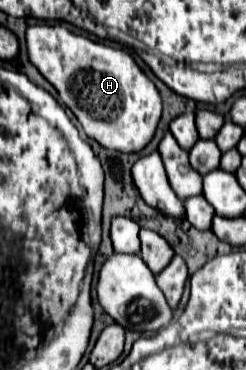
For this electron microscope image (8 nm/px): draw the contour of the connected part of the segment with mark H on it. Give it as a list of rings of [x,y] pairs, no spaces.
[[[60,23],[29,26],[26,47],[32,65],[56,87],[62,103],[76,115],[86,135],[102,147],[132,153],[144,149],[154,137],[162,101],[156,85],[126,51],[76,35]]]

